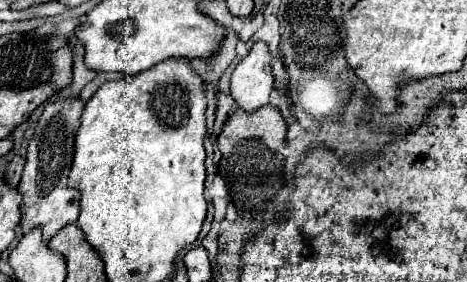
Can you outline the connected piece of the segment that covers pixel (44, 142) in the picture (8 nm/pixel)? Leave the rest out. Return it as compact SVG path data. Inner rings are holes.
M79 95L53 97L51 101L47 101L27 147L27 163L19 181L19 191L23 193L21 227L25 231L31 231L33 227L41 225L45 241L49 241L63 225L75 223L79 217L81 193L69 187L67 177L71 171L75 133L81 125L83 109L85 109L85 101L81 101Z

